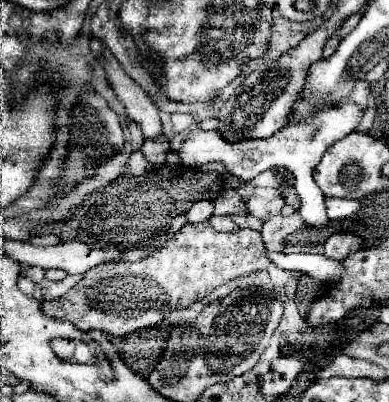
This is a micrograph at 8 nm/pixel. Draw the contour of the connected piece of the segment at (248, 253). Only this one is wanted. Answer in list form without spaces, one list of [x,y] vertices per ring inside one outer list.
[[[207,222],[185,224],[165,248],[149,258],[133,264],[113,262],[91,268],[61,300],[45,300],[41,308],[45,316],[69,320],[81,330],[101,330],[111,338],[129,336],[135,328],[147,328],[157,320],[167,322],[169,312],[189,308],[221,284],[249,272],[266,270],[271,262],[265,251],[261,234],[255,230],[221,234]]]

